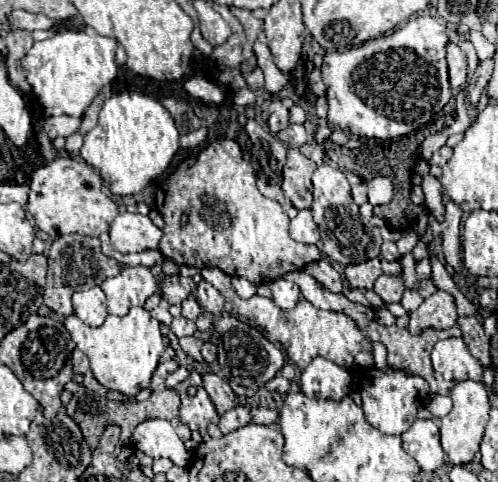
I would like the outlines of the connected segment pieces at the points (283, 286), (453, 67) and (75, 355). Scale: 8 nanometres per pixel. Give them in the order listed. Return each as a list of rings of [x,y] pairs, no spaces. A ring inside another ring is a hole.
[[[274,280],[272,282],[272,300],[282,308],[282,310],[290,310],[298,304],[300,298],[300,288],[296,288],[296,284],[288,282],[288,280]]]
[[[450,42],[446,58],[448,58],[448,70],[450,70],[450,86],[454,90],[460,90],[466,82],[466,56],[454,42]]]
[[[78,348],[72,352],[72,368],[74,368],[76,374],[86,374],[90,370],[86,354],[82,354]]]

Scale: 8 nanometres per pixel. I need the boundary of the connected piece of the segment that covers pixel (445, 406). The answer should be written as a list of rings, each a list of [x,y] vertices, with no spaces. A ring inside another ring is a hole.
[[[432,396],[426,408],[428,408],[436,418],[442,418],[442,416],[446,416],[446,414],[452,410],[452,400],[450,400],[450,396]]]

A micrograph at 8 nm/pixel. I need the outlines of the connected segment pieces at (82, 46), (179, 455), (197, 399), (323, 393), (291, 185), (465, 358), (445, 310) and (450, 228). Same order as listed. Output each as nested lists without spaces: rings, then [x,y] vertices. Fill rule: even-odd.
[[[84,30],[58,32],[48,40],[34,42],[22,60],[26,78],[38,96],[42,108],[50,116],[68,114],[82,118],[94,96],[118,76],[118,66],[114,60],[118,42],[110,36],[88,34]]]
[[[146,420],[136,426],[132,434],[132,444],[136,450],[150,458],[168,458],[174,466],[188,466],[190,454],[184,442],[178,438],[172,422],[168,420]]]
[[[192,372],[190,378],[186,378],[184,382],[180,382],[174,388],[180,398],[180,420],[190,428],[190,430],[198,430],[200,434],[206,434],[208,424],[218,424],[218,414],[214,410],[214,404],[210,402],[208,394],[202,388],[202,376],[198,372]],[[196,386],[196,394],[190,396],[188,388]]]
[[[318,356],[302,370],[300,388],[310,398],[342,400],[352,392],[352,374],[348,368]]]
[[[298,148],[288,150],[288,159],[282,172],[282,192],[298,210],[312,206],[312,174],[316,168],[316,162],[306,158]]]
[[[462,338],[438,340],[432,350],[432,366],[444,378],[452,378],[460,382],[464,378],[472,378],[476,382],[482,380],[482,364],[468,352]]]
[[[436,290],[430,298],[426,298],[418,310],[410,312],[410,326],[408,330],[412,334],[418,334],[426,328],[452,328],[458,320],[456,314],[456,302],[454,298],[444,292]]]
[[[448,202],[446,204],[446,216],[442,222],[442,248],[446,256],[446,264],[454,268],[456,274],[462,272],[462,260],[460,260],[460,218],[462,210],[458,204]]]

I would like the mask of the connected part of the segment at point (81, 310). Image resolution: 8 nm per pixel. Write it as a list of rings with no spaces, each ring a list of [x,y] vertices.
[[[100,286],[82,290],[74,294],[74,314],[88,326],[100,326],[108,312],[106,312],[106,296]]]

